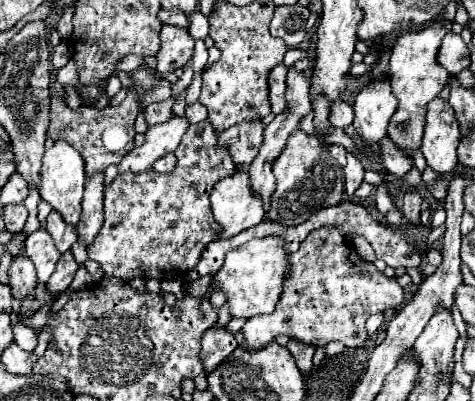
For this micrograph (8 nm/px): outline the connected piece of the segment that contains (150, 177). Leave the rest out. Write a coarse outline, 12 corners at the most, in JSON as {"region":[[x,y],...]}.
{"region":[[208,120],[174,172],[118,174],[88,258],[106,276],[182,278],[222,233],[236,174]]}

